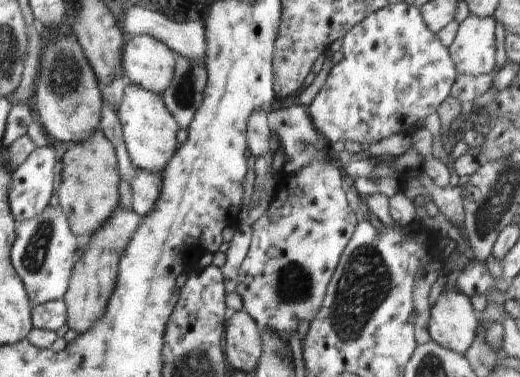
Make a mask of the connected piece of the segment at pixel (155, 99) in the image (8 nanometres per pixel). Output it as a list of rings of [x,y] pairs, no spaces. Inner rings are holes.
[[[129,81],[123,91],[123,99],[121,99],[119,107],[115,107],[114,110],[121,123],[123,141],[133,165],[139,170],[161,174],[165,165],[169,163],[169,159],[175,155],[178,149],[177,131],[180,129],[169,113],[162,95]]]

